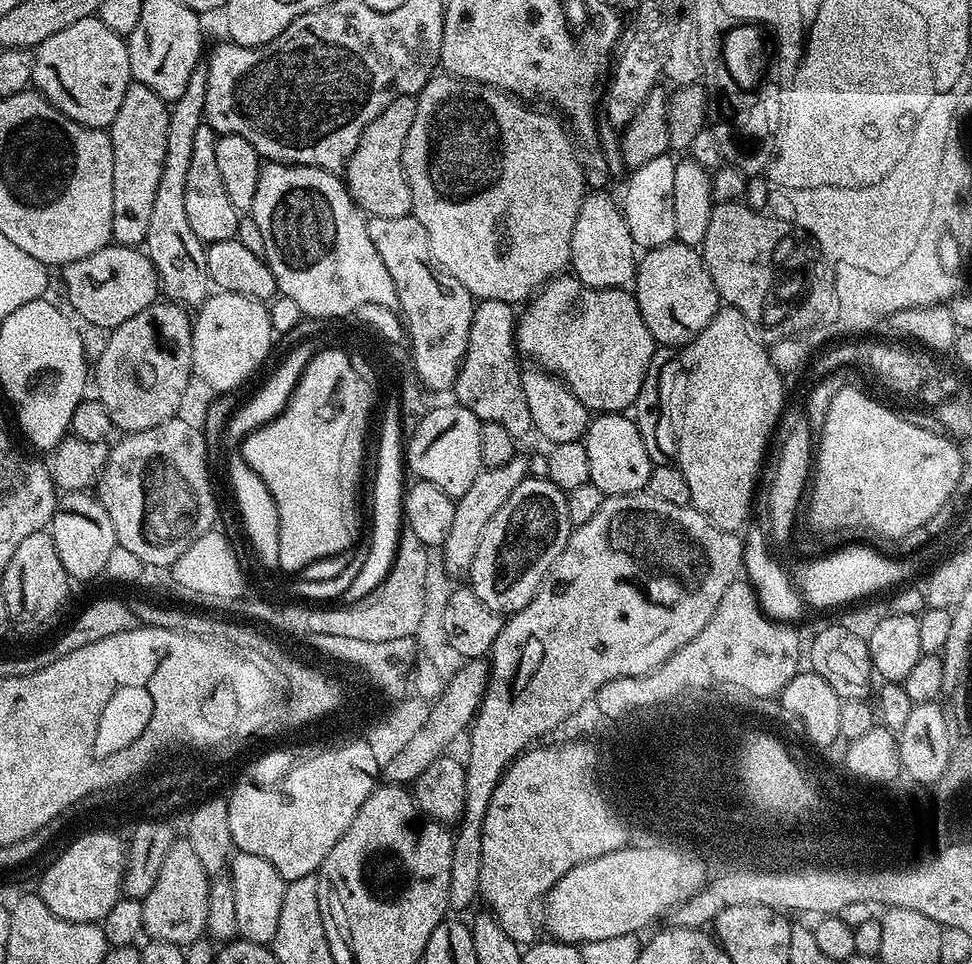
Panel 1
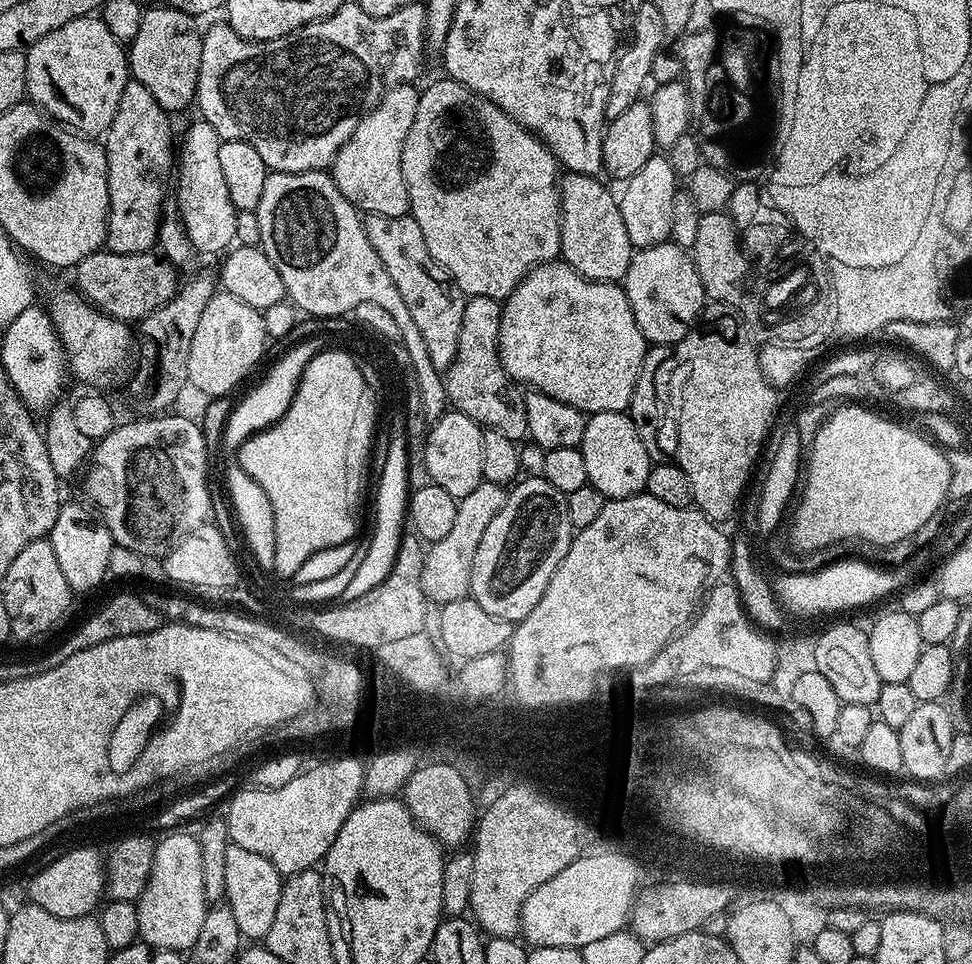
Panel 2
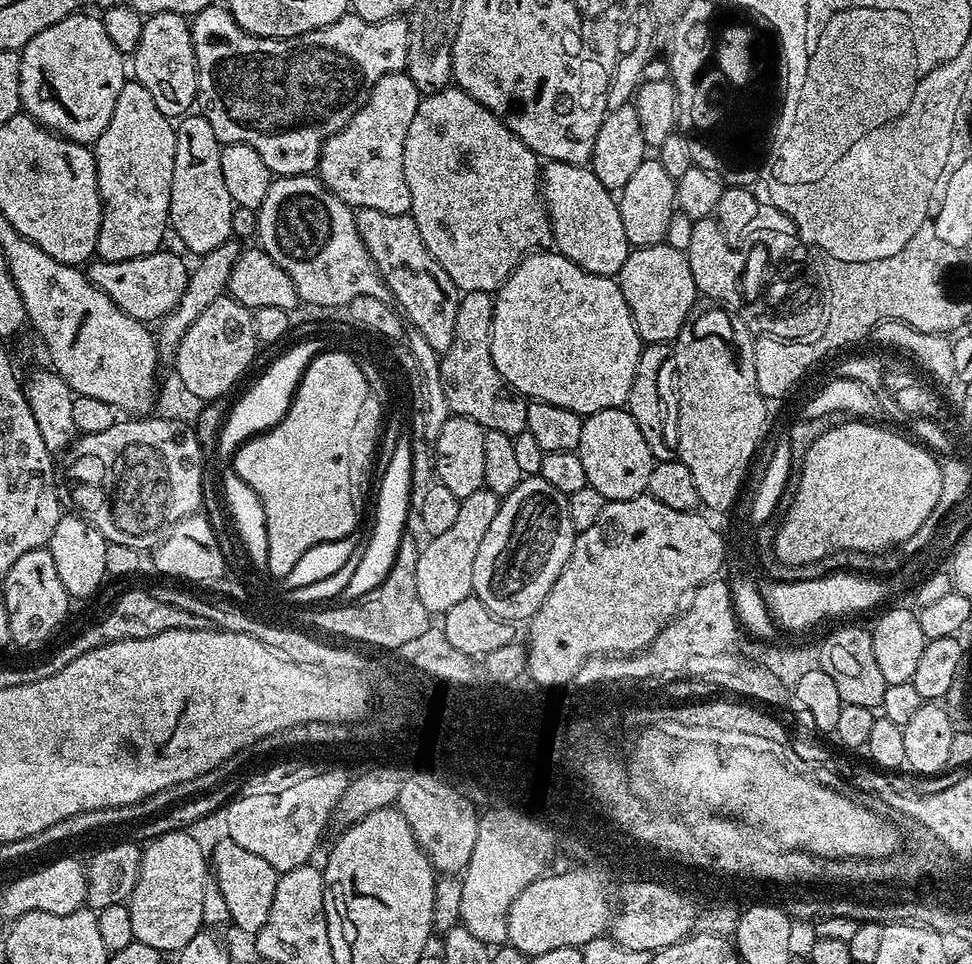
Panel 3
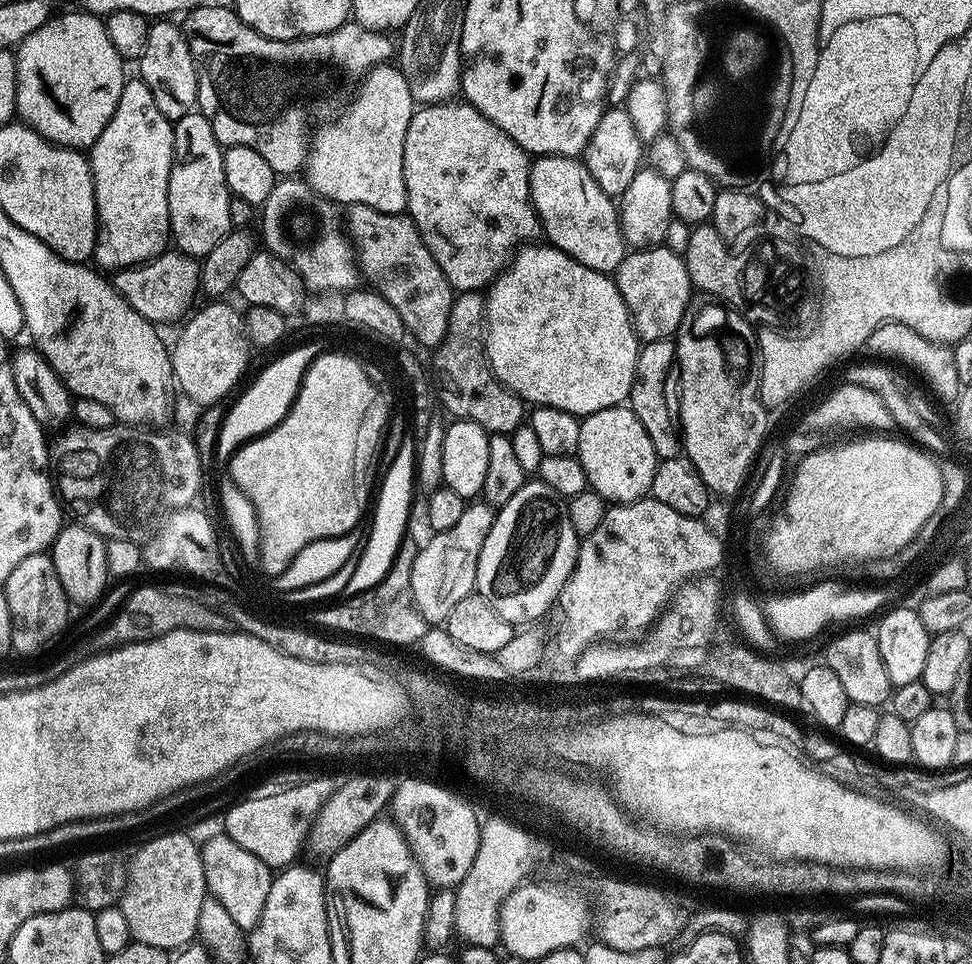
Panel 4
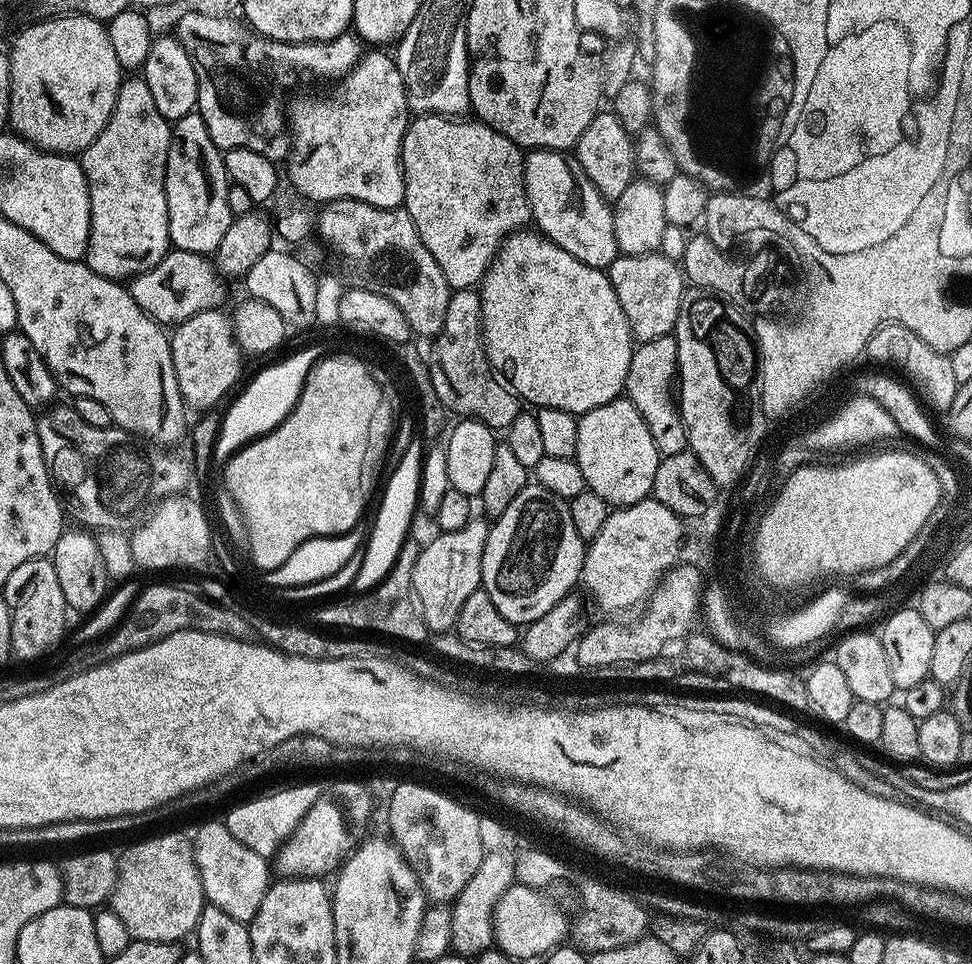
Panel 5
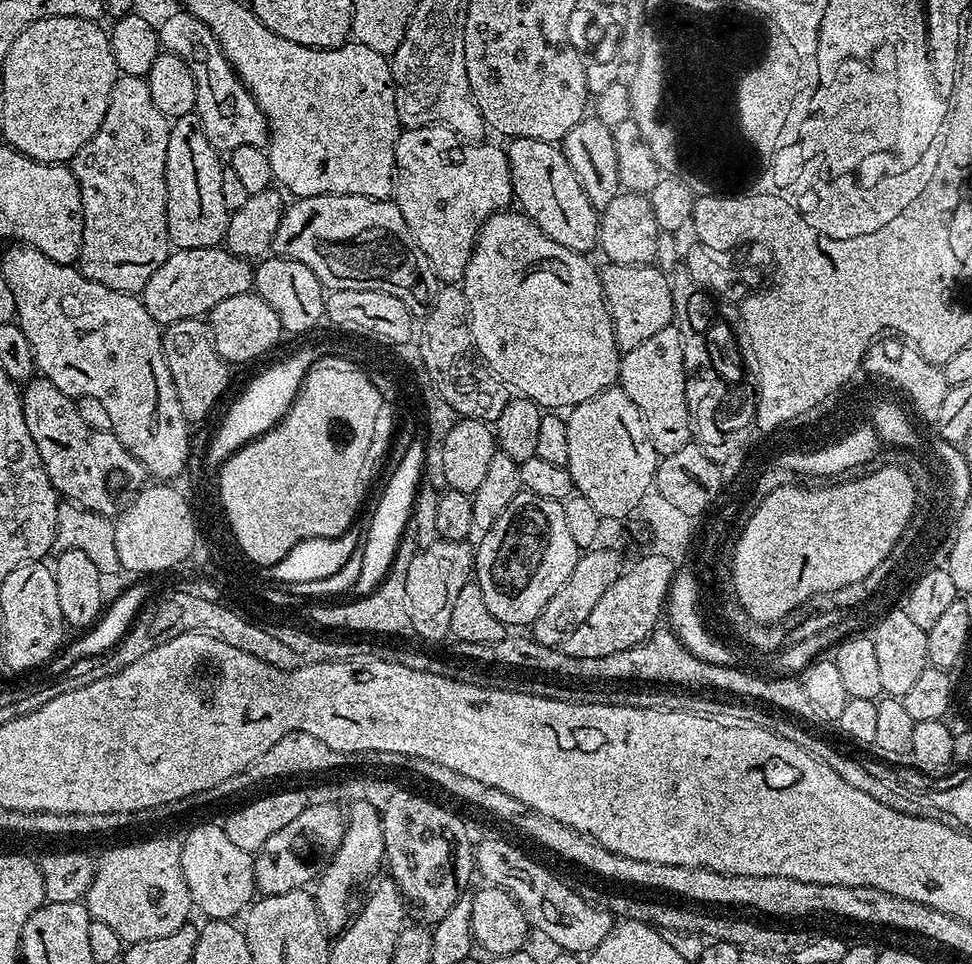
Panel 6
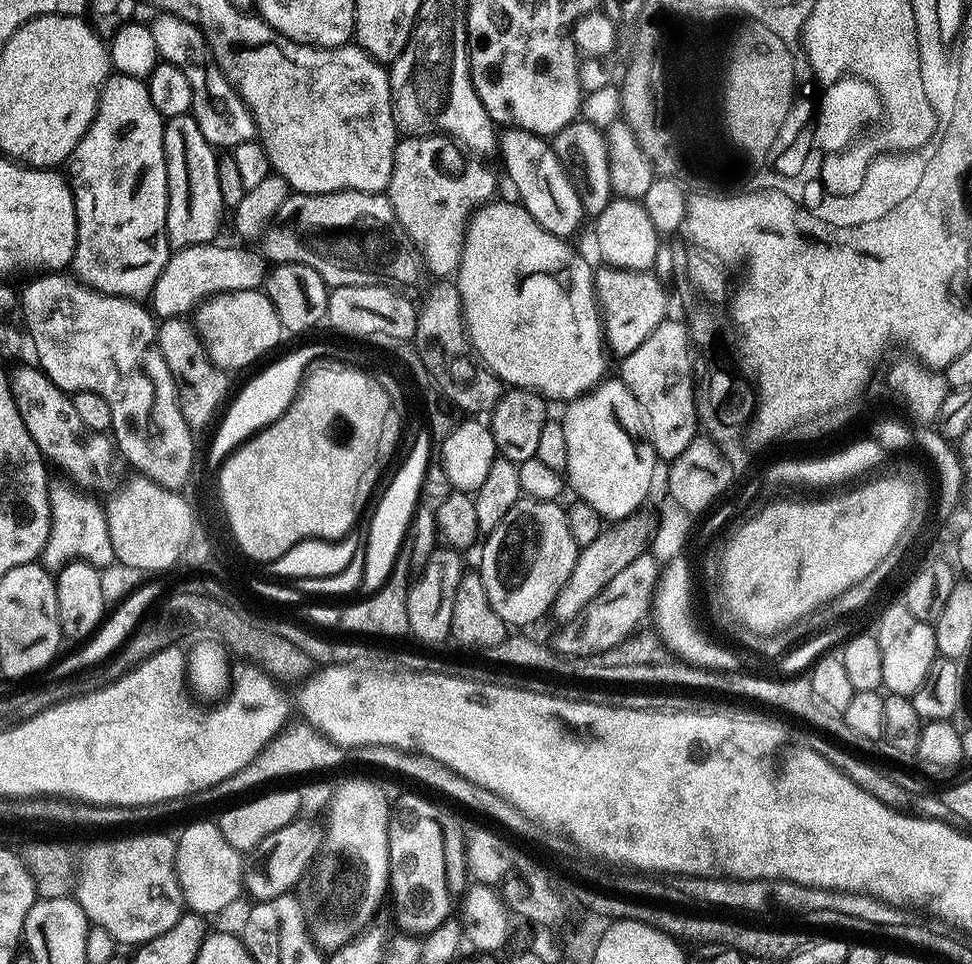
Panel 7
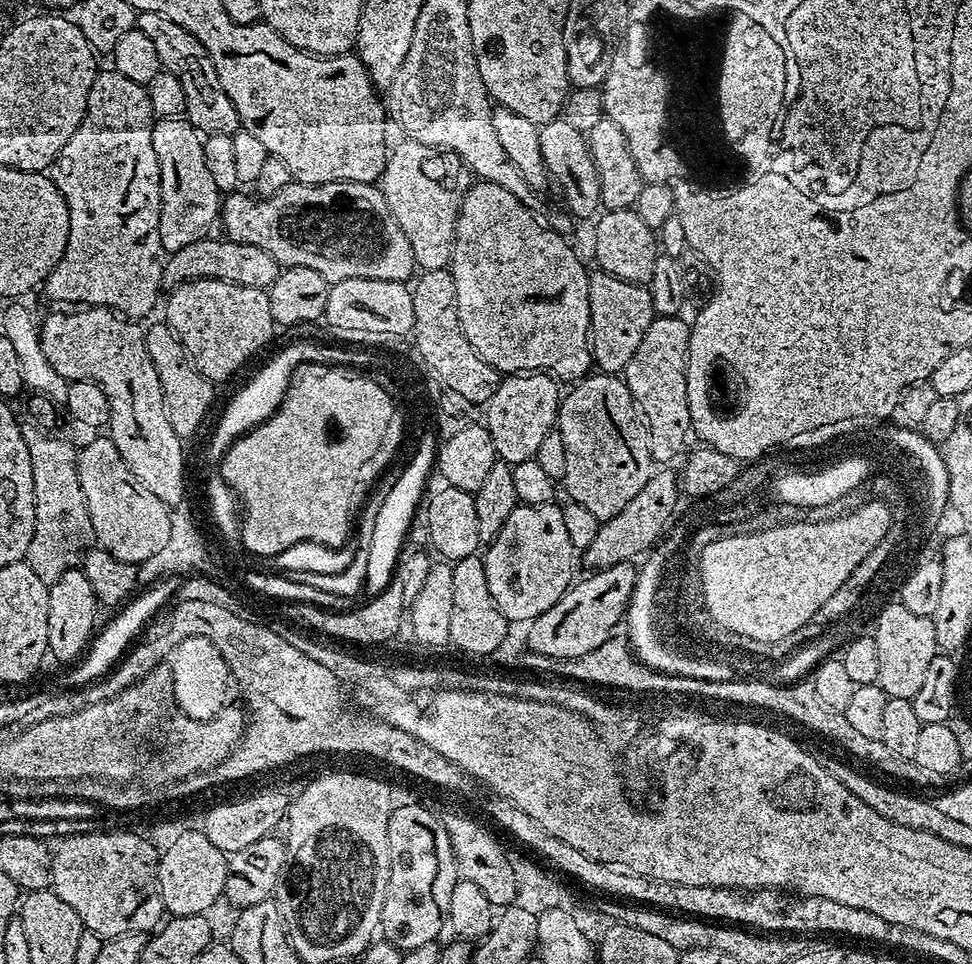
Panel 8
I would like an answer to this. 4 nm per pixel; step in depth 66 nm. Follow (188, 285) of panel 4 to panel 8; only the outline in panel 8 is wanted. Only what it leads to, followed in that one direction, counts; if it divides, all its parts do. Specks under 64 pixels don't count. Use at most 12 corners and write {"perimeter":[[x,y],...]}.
{"perimeter":[[227,238],[190,242],[167,257],[164,284],[225,280],[272,287],[266,250]]}

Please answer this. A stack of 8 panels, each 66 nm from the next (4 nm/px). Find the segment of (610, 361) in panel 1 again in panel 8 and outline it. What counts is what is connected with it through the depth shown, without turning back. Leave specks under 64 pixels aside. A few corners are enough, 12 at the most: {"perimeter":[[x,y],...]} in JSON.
{"perimeter":[[477,179],[450,271],[466,342],[501,374],[593,367],[588,273]]}

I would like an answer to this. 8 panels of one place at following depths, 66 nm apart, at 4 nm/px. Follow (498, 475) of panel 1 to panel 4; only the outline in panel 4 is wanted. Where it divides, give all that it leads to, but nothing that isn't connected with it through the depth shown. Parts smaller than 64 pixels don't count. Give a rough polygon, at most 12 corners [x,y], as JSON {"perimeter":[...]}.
{"perimeter":[[469,503],[429,535],[410,586],[430,626],[474,591],[494,510]]}

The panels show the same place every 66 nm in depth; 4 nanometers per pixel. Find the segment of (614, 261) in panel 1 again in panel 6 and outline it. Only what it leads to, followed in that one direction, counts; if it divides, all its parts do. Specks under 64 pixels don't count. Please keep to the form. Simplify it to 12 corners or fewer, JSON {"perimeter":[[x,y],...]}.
{"perimeter":[[550,140],[507,141],[512,194],[554,242],[598,244],[598,210]]}

